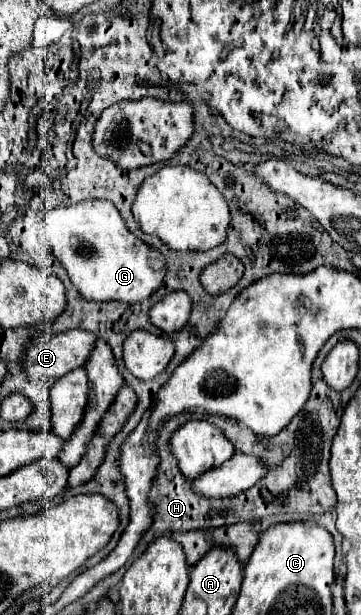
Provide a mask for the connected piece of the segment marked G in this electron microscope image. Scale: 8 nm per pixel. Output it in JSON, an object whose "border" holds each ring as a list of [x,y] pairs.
{"border":[[[94,199],[52,209],[44,217],[42,233],[46,245],[84,299],[138,303],[162,285],[166,273],[164,257],[126,229],[118,209],[110,201]]]}

